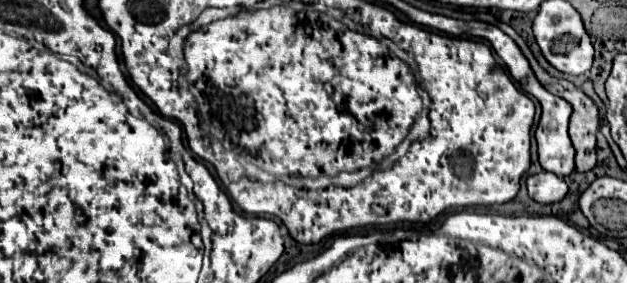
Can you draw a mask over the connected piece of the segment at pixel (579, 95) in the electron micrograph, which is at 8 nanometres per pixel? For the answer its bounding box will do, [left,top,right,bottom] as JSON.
[511,32,603,172]

